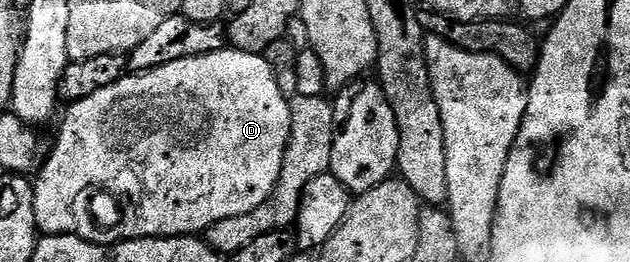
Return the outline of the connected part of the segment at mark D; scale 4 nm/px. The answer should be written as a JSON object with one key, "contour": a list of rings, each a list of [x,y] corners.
{"contour":[[[229,46],[218,52],[180,58],[176,62],[156,66],[147,72],[127,74],[122,79],[112,82],[112,86],[104,86],[104,90],[88,94],[88,98],[73,101],[67,108],[70,109],[62,120],[58,141],[55,142],[54,148],[52,144],[45,164],[33,181],[36,222],[39,233],[48,236],[78,236],[94,244],[101,243],[102,240],[97,226],[94,225],[94,216],[90,213],[90,199],[97,188],[111,192],[122,203],[121,239],[139,240],[145,236],[198,236],[216,222],[248,214],[267,200],[280,176],[286,146],[290,141],[290,100],[284,94],[280,94],[280,86],[276,86],[276,77],[272,75],[272,66],[268,66],[265,55],[241,52],[239,48]]]}

